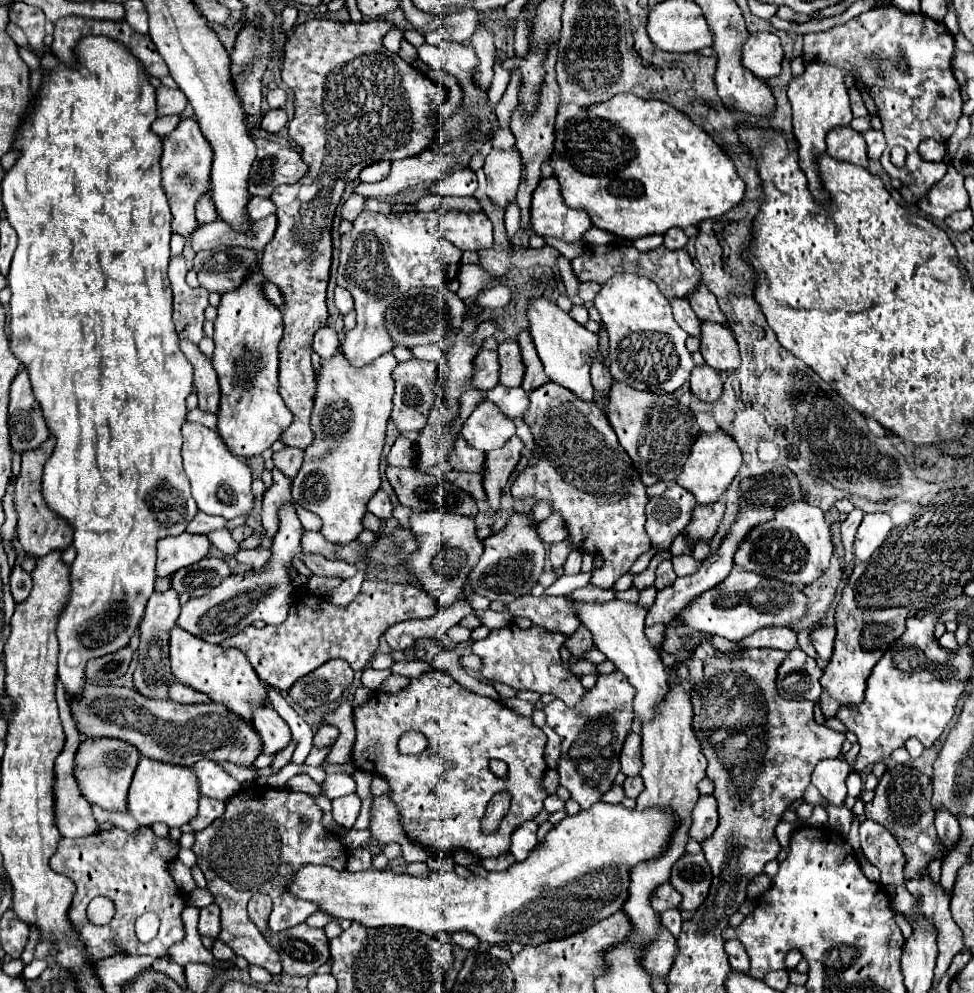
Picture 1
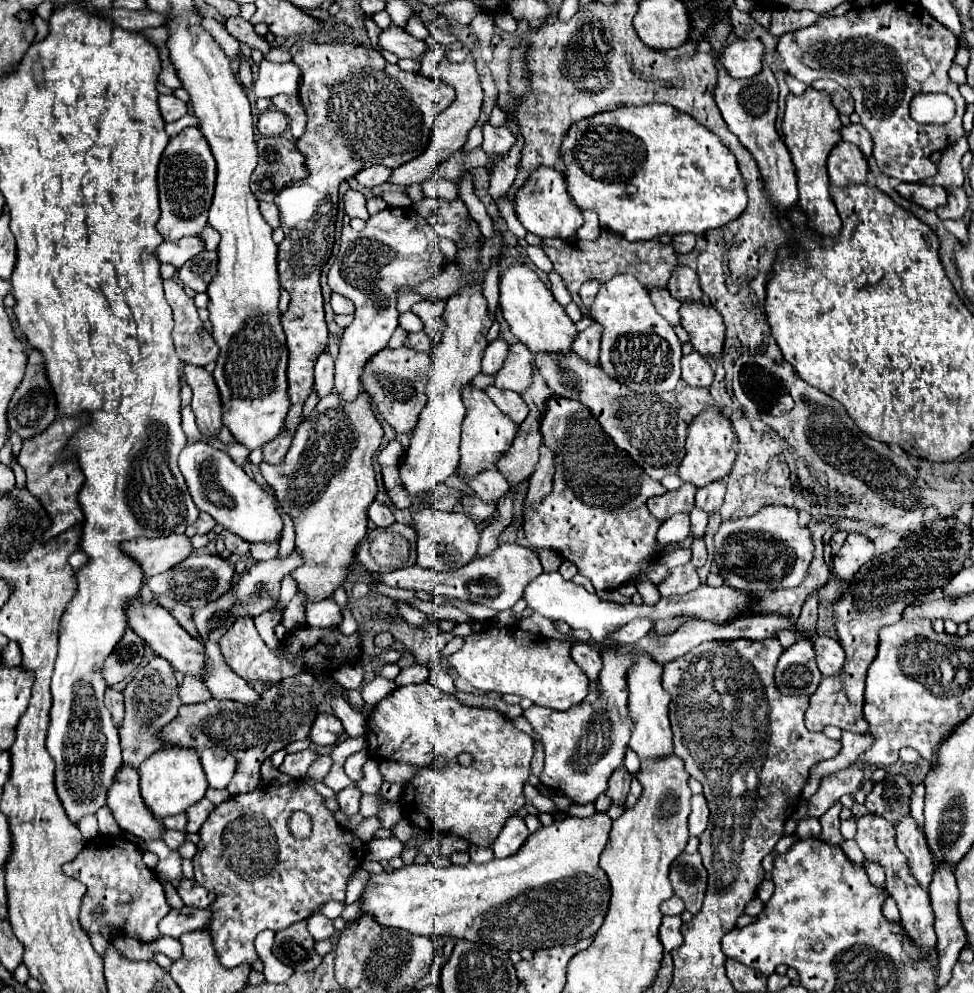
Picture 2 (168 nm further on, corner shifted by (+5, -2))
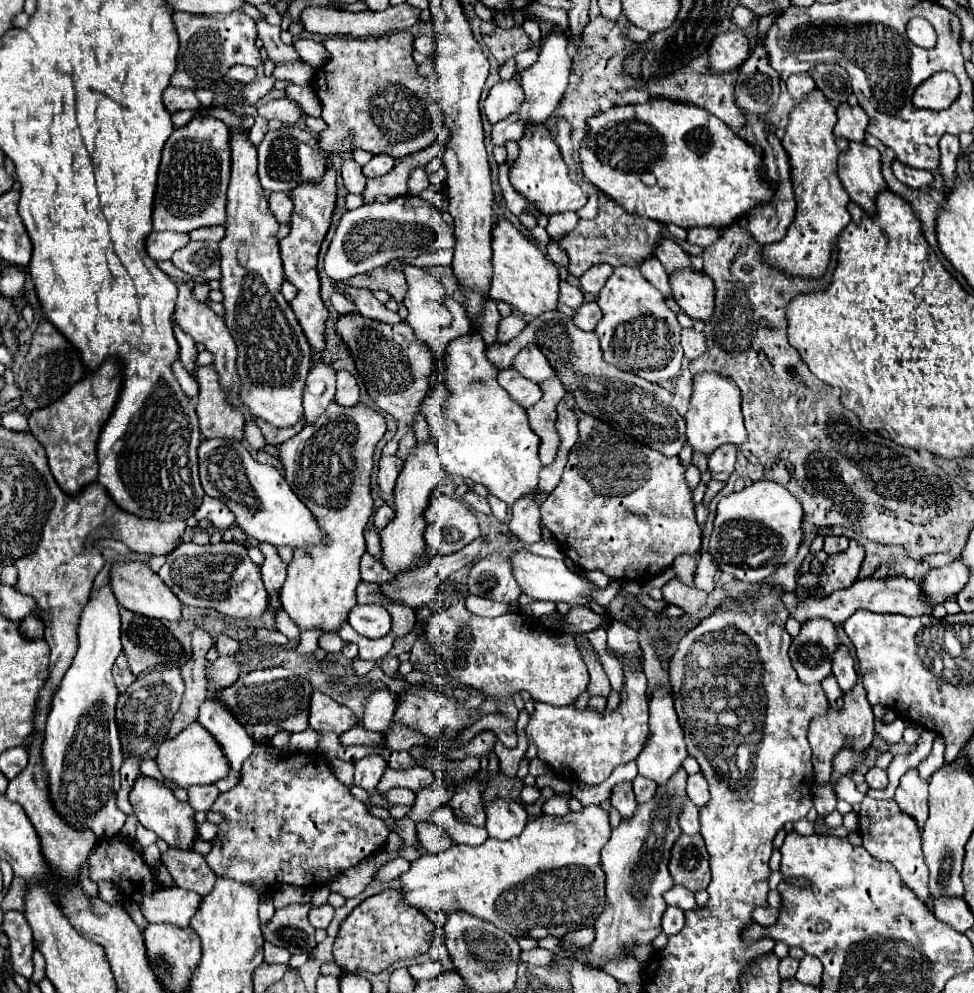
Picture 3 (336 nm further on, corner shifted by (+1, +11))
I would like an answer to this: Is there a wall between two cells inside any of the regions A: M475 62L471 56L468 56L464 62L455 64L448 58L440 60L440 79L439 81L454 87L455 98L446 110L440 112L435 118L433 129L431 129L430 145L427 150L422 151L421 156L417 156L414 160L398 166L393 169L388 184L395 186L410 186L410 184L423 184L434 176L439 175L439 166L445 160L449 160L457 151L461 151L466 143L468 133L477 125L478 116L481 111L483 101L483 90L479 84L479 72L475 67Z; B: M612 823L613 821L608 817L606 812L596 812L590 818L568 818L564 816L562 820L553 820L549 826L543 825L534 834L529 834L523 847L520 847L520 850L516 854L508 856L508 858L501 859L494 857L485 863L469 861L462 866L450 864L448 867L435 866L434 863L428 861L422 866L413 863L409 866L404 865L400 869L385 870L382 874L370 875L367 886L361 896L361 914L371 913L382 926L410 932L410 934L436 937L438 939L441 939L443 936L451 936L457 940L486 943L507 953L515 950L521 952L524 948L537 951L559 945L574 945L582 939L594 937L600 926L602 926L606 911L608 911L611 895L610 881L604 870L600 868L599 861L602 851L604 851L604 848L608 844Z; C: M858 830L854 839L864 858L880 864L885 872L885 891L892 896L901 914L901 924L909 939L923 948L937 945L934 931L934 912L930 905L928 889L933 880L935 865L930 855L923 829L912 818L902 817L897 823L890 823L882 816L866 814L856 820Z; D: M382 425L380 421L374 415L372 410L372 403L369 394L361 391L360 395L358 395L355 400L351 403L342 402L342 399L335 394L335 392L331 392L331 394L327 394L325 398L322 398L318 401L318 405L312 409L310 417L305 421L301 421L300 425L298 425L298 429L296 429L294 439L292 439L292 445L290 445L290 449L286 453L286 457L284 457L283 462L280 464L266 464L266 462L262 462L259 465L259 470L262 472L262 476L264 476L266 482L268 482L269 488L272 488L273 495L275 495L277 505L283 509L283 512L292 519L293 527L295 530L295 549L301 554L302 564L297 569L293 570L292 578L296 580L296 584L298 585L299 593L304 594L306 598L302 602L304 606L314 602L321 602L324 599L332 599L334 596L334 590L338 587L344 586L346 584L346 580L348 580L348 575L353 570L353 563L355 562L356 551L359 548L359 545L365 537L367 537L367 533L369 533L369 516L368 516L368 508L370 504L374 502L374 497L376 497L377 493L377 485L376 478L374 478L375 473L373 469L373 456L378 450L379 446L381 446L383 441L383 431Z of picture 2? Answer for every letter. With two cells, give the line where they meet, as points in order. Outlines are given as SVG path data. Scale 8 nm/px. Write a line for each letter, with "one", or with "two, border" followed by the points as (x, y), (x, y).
A: one
B: one
C: two, border (895, 823), (894, 835), (897, 847), (906, 858), (906, 863), (913, 877), (927, 891)
D: one

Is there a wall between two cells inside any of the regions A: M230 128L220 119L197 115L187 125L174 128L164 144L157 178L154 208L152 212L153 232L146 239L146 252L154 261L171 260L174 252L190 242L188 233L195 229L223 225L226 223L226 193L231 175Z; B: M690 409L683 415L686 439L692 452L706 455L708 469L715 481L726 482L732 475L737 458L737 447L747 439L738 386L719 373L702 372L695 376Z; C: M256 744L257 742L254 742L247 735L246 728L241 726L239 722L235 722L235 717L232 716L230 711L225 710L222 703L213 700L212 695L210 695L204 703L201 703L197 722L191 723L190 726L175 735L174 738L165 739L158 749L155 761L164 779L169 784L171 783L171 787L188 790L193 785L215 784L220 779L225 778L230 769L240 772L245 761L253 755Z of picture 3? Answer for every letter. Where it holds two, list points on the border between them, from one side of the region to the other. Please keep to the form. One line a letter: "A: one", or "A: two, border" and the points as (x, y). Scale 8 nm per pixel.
A: two, border (153, 231), (174, 231), (187, 234)
B: two, border (736, 448), (731, 443), (727, 443), (718, 447), (707, 458)
C: two, border (197, 721), (219, 746), (226, 764), (230, 768)

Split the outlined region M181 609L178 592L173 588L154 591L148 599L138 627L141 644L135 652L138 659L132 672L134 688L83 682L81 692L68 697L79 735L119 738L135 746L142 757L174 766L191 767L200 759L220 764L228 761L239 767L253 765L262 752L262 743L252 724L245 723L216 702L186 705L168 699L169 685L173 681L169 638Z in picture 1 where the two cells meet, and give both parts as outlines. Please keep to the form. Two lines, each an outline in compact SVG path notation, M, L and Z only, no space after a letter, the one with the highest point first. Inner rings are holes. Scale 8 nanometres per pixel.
M169 588L165 591L154 591L153 595L148 599L147 605L144 610L143 619L139 623L139 649L136 650L135 655L137 659L137 667L135 671L132 672L134 688L138 690L140 694L144 697L149 697L152 699L168 699L168 689L170 683L173 681L171 668L170 668L170 646L169 638L171 629L175 627L177 619L180 615L180 610L182 606L180 604L178 592L173 588Z
M83 682L81 692L70 695L68 704L83 738L119 738L135 746L142 757L156 762L191 767L200 759L207 759L247 767L262 752L261 737L255 727L216 702L178 704L169 699L144 697L136 688Z

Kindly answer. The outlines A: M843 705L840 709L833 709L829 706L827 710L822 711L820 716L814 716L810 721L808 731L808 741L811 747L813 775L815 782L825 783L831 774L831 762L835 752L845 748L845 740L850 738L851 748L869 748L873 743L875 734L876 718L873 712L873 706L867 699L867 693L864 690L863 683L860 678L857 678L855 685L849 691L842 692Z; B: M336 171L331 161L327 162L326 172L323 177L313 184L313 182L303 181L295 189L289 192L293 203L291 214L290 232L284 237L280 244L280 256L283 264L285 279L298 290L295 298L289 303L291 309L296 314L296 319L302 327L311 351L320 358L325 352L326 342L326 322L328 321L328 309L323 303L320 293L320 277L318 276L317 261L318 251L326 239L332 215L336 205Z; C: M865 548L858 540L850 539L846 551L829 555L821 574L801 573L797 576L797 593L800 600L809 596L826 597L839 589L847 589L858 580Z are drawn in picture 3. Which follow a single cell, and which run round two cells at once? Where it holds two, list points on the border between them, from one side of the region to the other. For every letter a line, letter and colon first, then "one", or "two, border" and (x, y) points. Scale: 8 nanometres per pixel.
A: one
B: one
C: one

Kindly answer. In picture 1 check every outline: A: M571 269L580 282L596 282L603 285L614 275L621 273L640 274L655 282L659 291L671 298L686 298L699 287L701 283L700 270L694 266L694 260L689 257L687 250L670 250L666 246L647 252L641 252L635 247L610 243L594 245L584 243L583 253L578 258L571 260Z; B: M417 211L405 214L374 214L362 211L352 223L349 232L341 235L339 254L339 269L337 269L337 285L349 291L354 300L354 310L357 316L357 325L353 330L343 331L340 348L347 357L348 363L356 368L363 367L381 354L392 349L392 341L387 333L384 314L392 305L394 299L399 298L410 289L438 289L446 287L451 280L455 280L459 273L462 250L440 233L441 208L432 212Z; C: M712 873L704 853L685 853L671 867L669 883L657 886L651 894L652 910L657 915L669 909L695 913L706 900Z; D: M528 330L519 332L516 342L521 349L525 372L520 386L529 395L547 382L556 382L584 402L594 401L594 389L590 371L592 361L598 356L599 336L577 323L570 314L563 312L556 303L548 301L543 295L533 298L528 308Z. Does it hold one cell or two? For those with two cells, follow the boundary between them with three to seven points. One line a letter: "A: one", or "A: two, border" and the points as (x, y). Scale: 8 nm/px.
A: one
B: one
C: two, border (669, 882), (681, 897), (678, 908)
D: two, border (528, 330), (535, 352), (543, 366), (544, 372), (550, 380)

